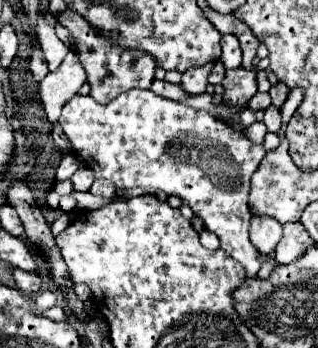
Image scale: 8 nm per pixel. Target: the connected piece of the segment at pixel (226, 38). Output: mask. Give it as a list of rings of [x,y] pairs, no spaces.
[[[223,35],[223,53],[221,61],[227,69],[235,69],[241,65],[241,45],[235,35]]]

